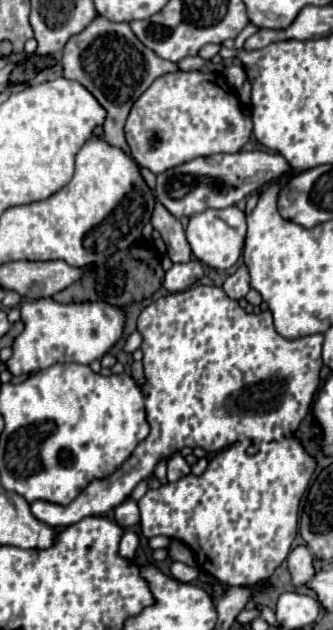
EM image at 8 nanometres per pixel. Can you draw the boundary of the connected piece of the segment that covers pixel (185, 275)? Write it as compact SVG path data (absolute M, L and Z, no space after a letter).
M191 260L189 264L173 264L163 276L163 288L167 292L183 292L203 278L205 272L199 260Z

